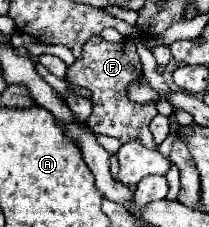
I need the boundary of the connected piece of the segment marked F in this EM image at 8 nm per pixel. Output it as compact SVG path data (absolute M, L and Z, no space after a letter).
M96 36L84 46L84 56L66 70L66 82L92 92L94 108L92 108L92 124L88 126L94 134L114 136L122 144L132 138L138 138L140 142L144 142L144 146L156 148L154 136L148 128L152 118L156 116L156 104L134 104L128 100L128 96L124 96L124 86L136 80L140 74L142 74L142 64L136 54L134 40L124 38L118 44L110 44L100 36Z

